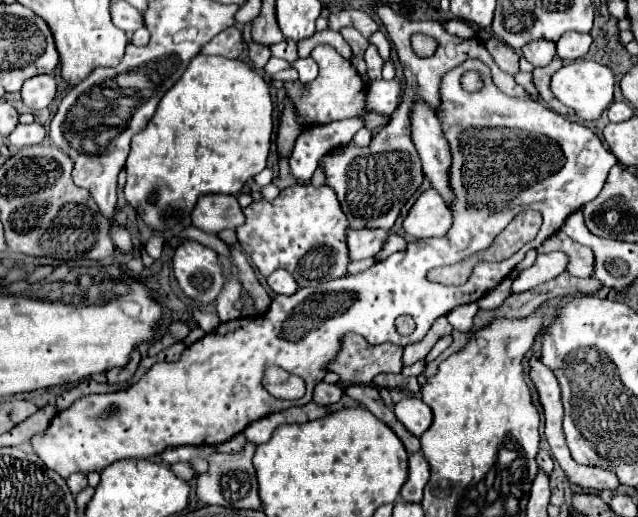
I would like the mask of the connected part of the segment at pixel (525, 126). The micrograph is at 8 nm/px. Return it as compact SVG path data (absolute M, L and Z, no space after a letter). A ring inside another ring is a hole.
M469 60L457 66L455 70L451 70L447 76L443 76L441 96L443 96L443 104L437 116L443 120L443 130L451 146L451 156L453 156L451 186L455 192L453 226L447 232L447 236L411 242L405 252L397 252L387 260L373 264L365 272L343 276L339 280L331 280L319 286L299 288L293 296L277 296L271 302L271 316L267 310L265 314L255 314L251 318L237 318L237 320L219 324L213 332L205 334L201 340L187 346L177 362L155 362L141 376L141 380L131 384L127 390L109 392L109 394L89 394L75 400L67 410L55 414L55 418L45 428L45 432L31 438L31 446L37 452L37 456L63 478L69 478L75 472L81 472L87 476L91 472L101 472L107 464L119 458L151 458L161 454L165 448L175 448L175 446L205 446L205 444L217 446L231 440L233 436L243 432L251 422L267 414L281 412L291 406L307 404L311 400L313 388L325 378L327 364L337 358L341 340L347 332L365 336L369 344L395 342L397 346L407 346L411 342L421 340L427 328L431 328L431 324L435 322L435 318L451 312L455 306L477 302L479 298L483 298L491 288L495 288L495 284L503 282L511 274L511 270L523 260L527 250L539 248L559 228L541 228L539 234L531 242L527 242L527 246L523 246L517 254L513 254L513 258L509 260L477 264L473 268L473 274L463 286L445 286L445 284L429 282L425 274L431 268L457 264L467 256L479 250L485 250L487 246L491 246L495 236L517 216L517 212L533 204L539 204L539 202L547 202L549 206L559 204L559 206L565 206L565 214L569 216L571 212L579 210L583 204L591 202L601 192L609 170L617 164L617 158L603 148L597 134L591 132L587 126L569 122L567 118L545 108L537 100L531 100L531 98L515 100L515 98L503 96L503 92L499 92L491 84L487 66L479 60L477 62ZM467 70L475 70L481 74L481 80L485 82L485 86L479 92L463 90L461 76ZM401 314L413 316L417 324L415 332L409 336L401 336L395 330L395 318ZM271 364L301 376L307 386L305 396L299 400L279 400L271 396L261 384L263 370Z

